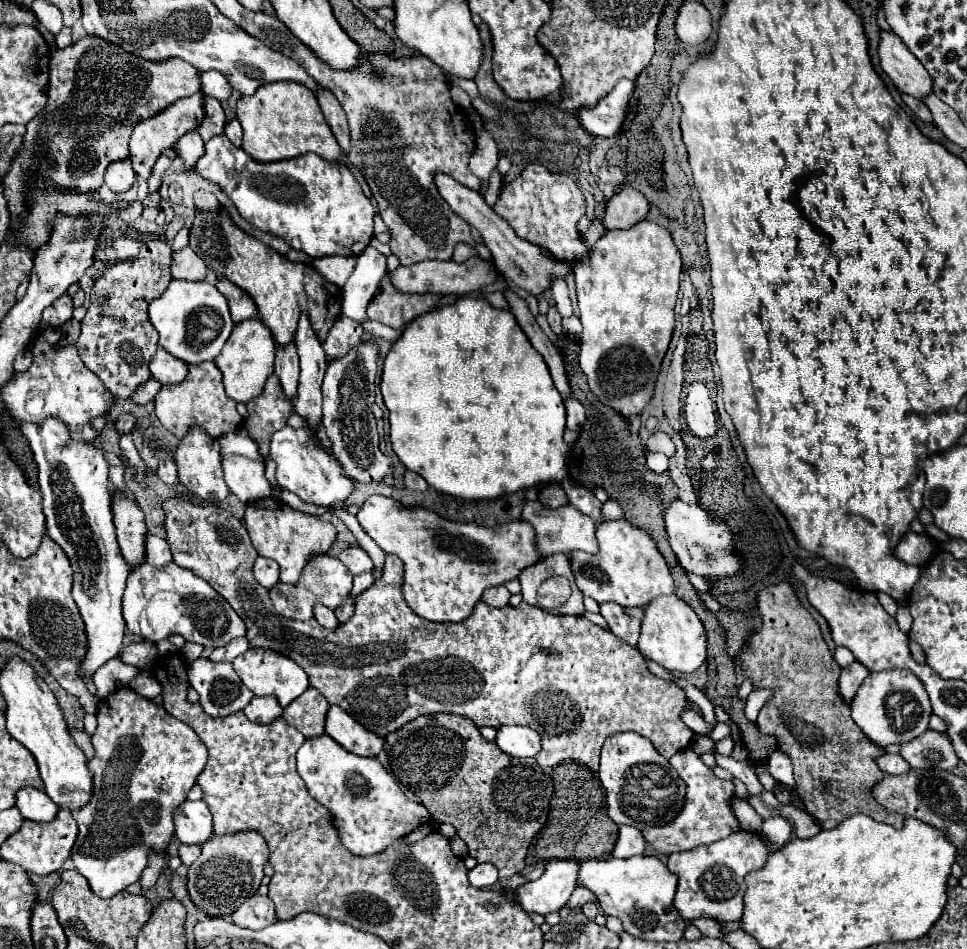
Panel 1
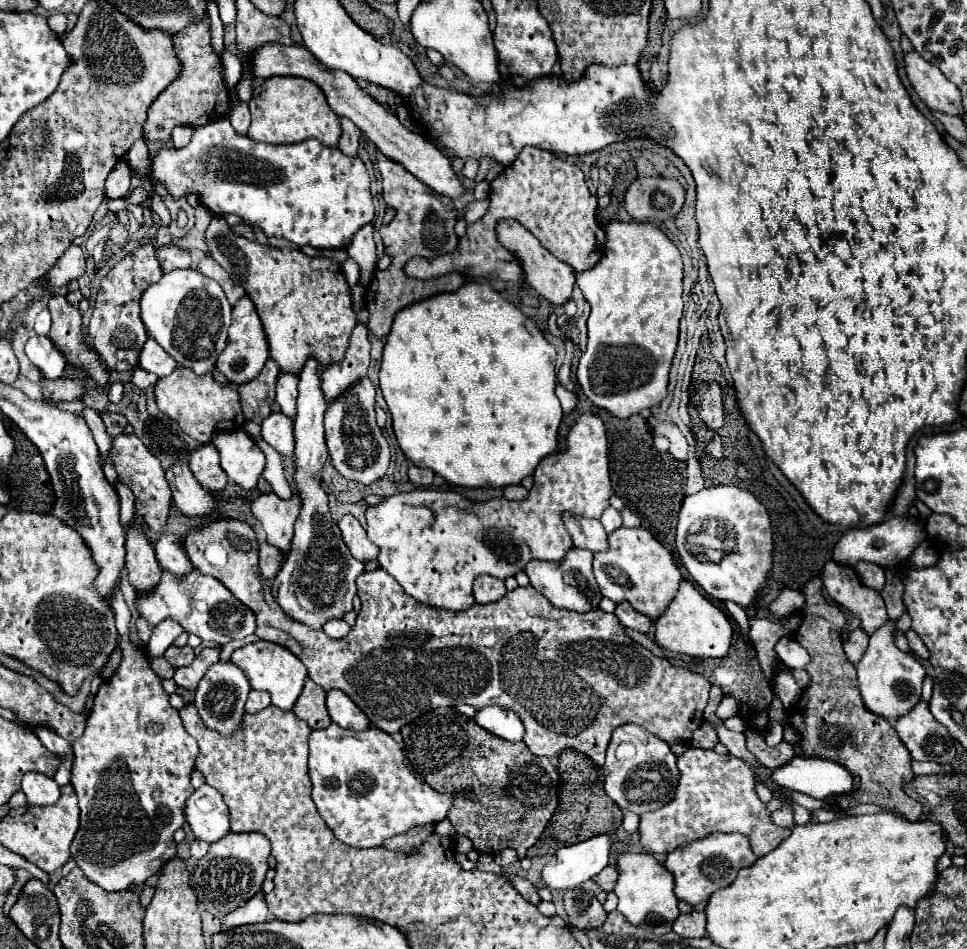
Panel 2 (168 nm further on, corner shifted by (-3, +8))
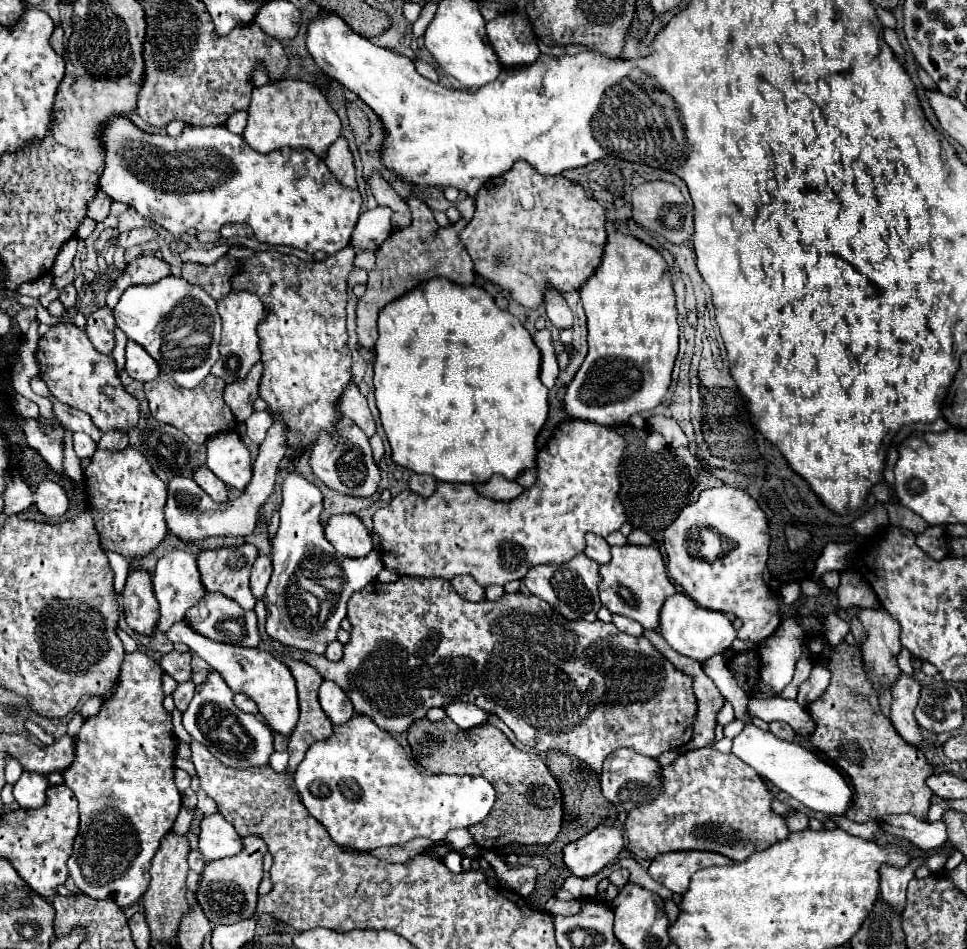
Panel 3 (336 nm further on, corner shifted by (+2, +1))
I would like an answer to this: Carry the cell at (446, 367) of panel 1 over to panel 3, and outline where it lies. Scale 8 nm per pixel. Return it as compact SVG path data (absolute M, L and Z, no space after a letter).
M445 278L429 280L425 286L421 284L413 292L407 292L393 304L385 306L379 312L379 340L375 344L375 400L377 408L381 412L381 424L387 434L387 440L393 450L393 462L409 468L417 474L431 474L439 482L461 482L461 484L481 484L489 480L493 474L501 474L507 480L515 480L521 472L535 468L535 458L537 458L537 434L541 432L547 412L549 412L549 390L543 386L539 380L541 374L541 350L533 342L533 336L523 328L523 324L509 314L507 310L501 310L493 296L487 294L479 286L457 286Z

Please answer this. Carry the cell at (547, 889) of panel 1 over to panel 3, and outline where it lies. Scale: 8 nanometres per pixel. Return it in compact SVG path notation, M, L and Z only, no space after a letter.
M597 826L587 836L563 848L563 862L575 878L589 878L605 868L623 848L623 832L613 826Z

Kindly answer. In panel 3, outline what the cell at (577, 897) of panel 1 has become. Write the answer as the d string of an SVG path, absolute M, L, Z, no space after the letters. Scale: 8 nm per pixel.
M619 868L619 870L613 870L607 878L611 884L615 884L617 888L623 888L627 882L629 882L629 872L625 868Z

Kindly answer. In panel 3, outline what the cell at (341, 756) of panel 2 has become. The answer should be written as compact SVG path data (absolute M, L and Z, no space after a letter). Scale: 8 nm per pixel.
M355 714L349 724L335 726L331 738L309 746L305 758L295 770L295 784L309 814L327 828L337 846L351 850L375 850L381 846L405 844L411 838L443 842L451 828L467 828L481 822L495 802L493 786L481 776L423 774L407 758L401 744L363 714Z

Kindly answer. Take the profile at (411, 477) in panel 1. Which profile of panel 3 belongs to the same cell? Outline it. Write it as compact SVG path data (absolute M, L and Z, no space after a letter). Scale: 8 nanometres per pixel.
M411 474L411 478L409 478L409 490L419 496L425 496L425 498L435 492L435 484L437 484L437 480L427 474Z

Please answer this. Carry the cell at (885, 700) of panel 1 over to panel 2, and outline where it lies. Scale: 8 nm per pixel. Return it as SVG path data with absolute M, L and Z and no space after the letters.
M904 613L898 621L888 619L880 629L876 629L870 635L870 645L868 645L864 657L860 659L860 663L856 665L858 687L860 687L860 695L864 699L866 709L870 709L872 713L878 713L890 721L898 719L902 713L908 713L918 703L922 679L926 675L926 669L920 663L920 659L900 651L894 643L894 633L896 631L906 633L908 629L910 629L910 615L908 613Z

